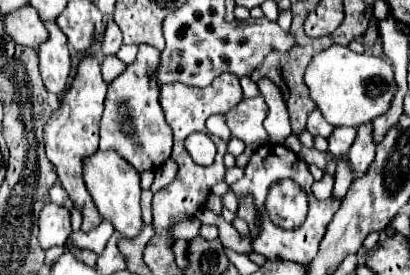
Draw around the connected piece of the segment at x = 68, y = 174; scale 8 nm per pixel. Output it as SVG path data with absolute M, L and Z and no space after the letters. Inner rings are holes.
M86 55L78 65L78 71L76 71L76 77L74 77L70 89L62 95L60 107L50 115L48 123L44 125L46 155L52 161L52 165L56 167L60 183L66 189L66 193L70 195L70 199L78 207L82 207L82 213L84 213L82 231L86 231L86 233L102 221L100 213L84 185L82 161L84 161L84 157L96 153L96 149L98 149L98 123L100 123L102 107L104 107L102 105L104 97L106 97L106 83L100 73L100 61L94 55Z

